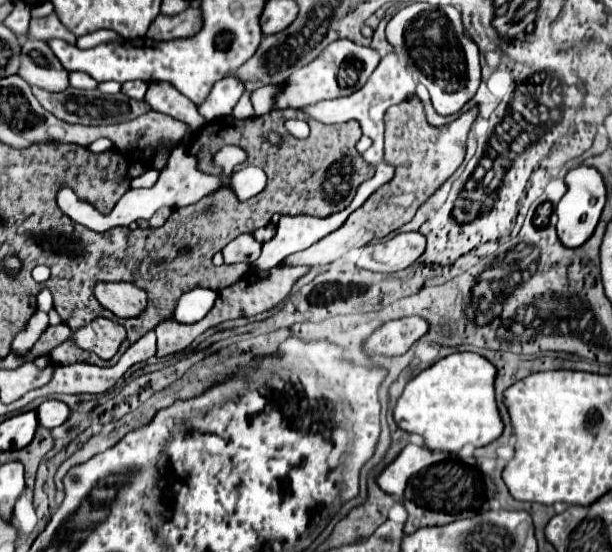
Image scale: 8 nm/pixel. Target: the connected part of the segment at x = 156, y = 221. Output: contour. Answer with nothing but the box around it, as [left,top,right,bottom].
[137,209,173,228]

